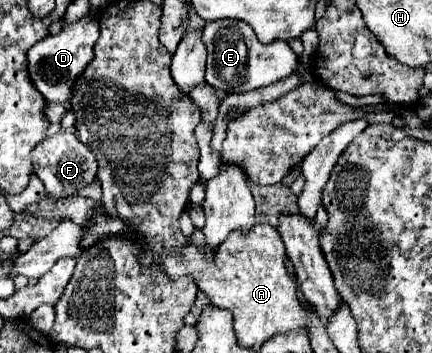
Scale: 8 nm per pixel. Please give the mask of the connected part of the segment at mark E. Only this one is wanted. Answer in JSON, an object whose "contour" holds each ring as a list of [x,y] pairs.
{"contour":[[[217,19],[209,21],[203,29],[203,43],[207,47],[207,73],[205,79],[211,87],[225,93],[243,93],[253,91],[283,77],[291,75],[297,69],[297,55],[291,51],[287,41],[273,41],[263,45],[257,41],[253,29],[245,21],[235,19]]]}

